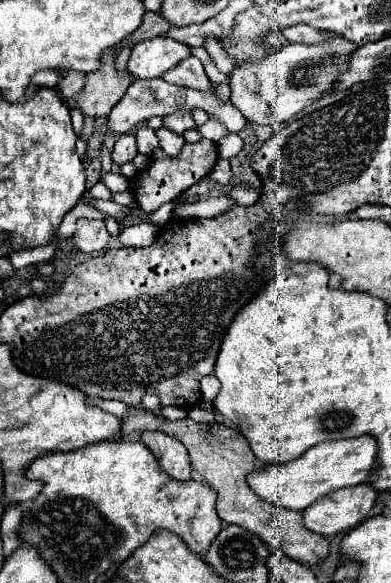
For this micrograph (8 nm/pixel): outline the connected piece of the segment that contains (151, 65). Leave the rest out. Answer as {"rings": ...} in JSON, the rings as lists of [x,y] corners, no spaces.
{"rings":[[[168,36],[138,42],[128,60],[128,72],[136,78],[156,78],[192,56],[192,48]]]}

